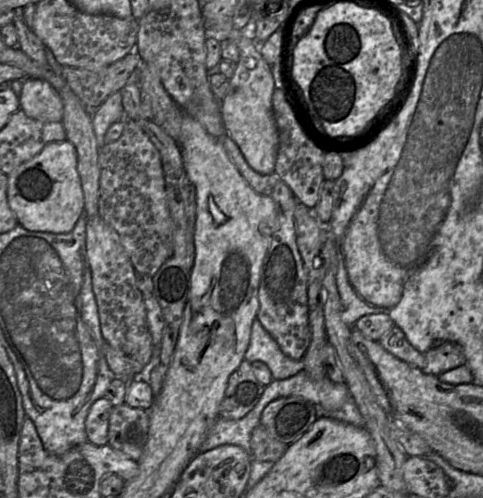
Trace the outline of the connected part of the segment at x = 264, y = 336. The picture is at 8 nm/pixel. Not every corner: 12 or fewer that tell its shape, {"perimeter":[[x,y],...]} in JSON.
{"perimeter":[[257,319],[244,360],[265,363],[274,380],[303,370]]}

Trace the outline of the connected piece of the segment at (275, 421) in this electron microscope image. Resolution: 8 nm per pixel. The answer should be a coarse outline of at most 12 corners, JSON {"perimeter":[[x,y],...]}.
{"perimeter":[[281,397],[260,424],[290,445],[319,419],[316,406]]}

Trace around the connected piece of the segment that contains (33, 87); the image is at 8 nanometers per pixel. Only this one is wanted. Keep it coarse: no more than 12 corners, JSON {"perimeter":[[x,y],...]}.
{"perimeter":[[27,78],[20,108],[42,122],[62,122],[63,101],[43,79]]}

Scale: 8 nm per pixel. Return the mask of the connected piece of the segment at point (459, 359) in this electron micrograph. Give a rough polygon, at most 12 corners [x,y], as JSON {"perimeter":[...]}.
{"perimeter":[[450,341],[424,353],[423,371],[439,375],[464,365],[463,348]]}

